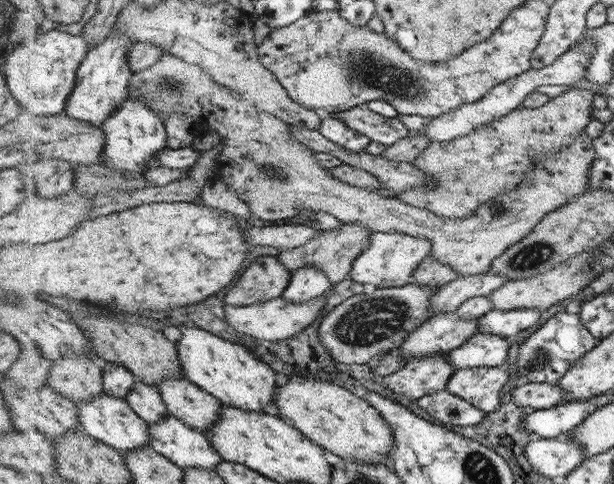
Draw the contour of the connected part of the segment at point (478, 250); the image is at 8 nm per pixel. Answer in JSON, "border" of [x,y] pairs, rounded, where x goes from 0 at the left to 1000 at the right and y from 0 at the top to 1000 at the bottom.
{"border":[[[272,112],[249,138],[221,153],[212,182],[212,200],[243,213],[246,225],[259,236],[269,256],[282,236],[305,236],[308,244],[314,244],[314,256],[337,254],[340,269],[357,271],[370,295],[366,295],[366,308],[357,316],[355,331],[363,333],[370,341],[370,349],[362,357],[350,360],[349,368],[368,374],[388,405],[409,426],[415,450],[433,455],[441,463],[454,450],[471,452],[484,436],[495,436],[502,442],[510,436],[526,436],[526,440],[549,448],[557,461],[594,467],[604,479],[660,481],[673,490],[691,490],[702,500],[700,527],[712,541],[736,552],[746,572],[761,572],[795,560],[803,539],[816,531],[827,510],[855,494],[893,440],[906,436],[950,401],[958,386],[961,341],[971,329],[969,302],[951,271],[930,300],[919,304],[907,316],[899,316],[896,324],[883,324],[873,337],[873,345],[866,353],[860,353],[860,362],[842,386],[811,403],[800,415],[792,415],[764,448],[718,448],[699,434],[666,424],[648,407],[624,407],[604,390],[542,370],[541,362],[534,360],[533,347],[516,337],[511,326],[513,312],[474,279],[472,258],[448,244],[422,213],[420,221],[406,221],[406,213],[383,205],[383,188],[355,169],[329,132],[306,128],[295,118]]]}

